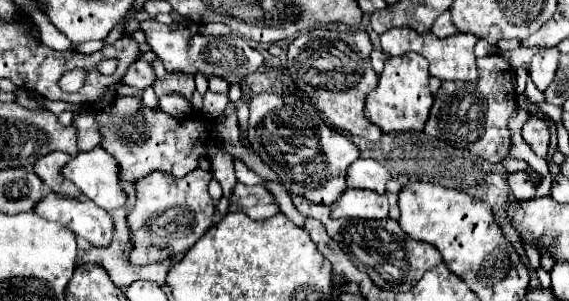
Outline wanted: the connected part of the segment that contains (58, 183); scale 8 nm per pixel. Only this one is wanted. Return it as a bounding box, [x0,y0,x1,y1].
[33,153,81,197]

